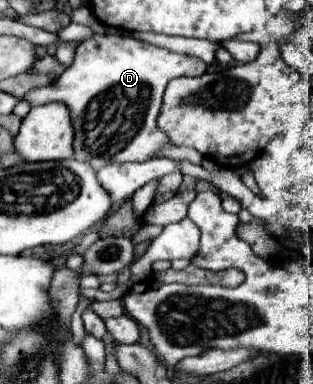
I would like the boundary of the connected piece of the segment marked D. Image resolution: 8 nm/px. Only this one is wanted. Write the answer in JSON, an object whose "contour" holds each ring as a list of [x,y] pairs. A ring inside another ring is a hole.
{"contour":[[[104,34],[104,36],[92,36],[90,40],[84,40],[76,48],[74,64],[70,68],[66,68],[58,80],[54,80],[50,86],[34,88],[34,90],[26,92],[22,100],[26,100],[32,106],[42,106],[42,104],[50,104],[50,102],[64,104],[70,110],[72,126],[76,130],[74,158],[80,162],[90,162],[94,170],[100,170],[102,166],[106,166],[110,162],[150,160],[164,146],[168,146],[170,144],[168,136],[156,124],[166,84],[180,76],[202,76],[204,72],[206,72],[206,64],[196,56],[172,52],[168,48],[146,44],[146,42],[140,42],[134,38]]]}

